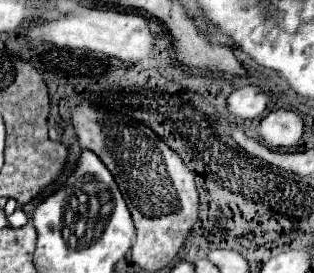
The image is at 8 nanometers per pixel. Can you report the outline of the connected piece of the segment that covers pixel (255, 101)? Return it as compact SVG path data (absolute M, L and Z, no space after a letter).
M245 85L227 97L227 111L237 119L255 119L265 111L267 101L269 97L259 87Z

